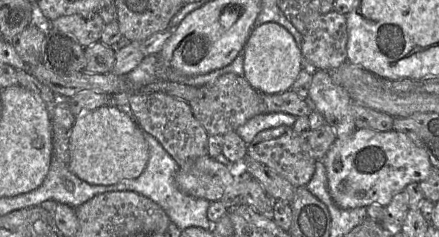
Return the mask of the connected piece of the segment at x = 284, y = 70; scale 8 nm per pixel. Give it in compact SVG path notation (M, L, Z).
M268 22L255 27L243 51L244 77L255 90L268 95L291 90L302 69L302 53L294 37L283 26Z

